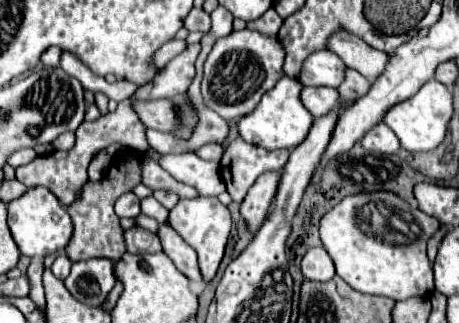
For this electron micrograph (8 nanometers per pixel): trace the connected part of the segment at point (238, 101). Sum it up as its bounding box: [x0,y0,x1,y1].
[201,29,285,121]

